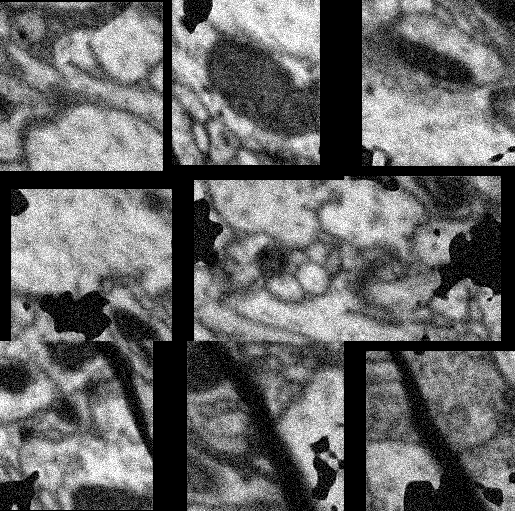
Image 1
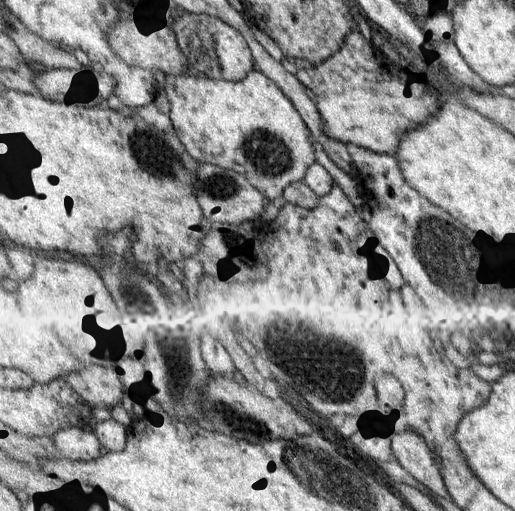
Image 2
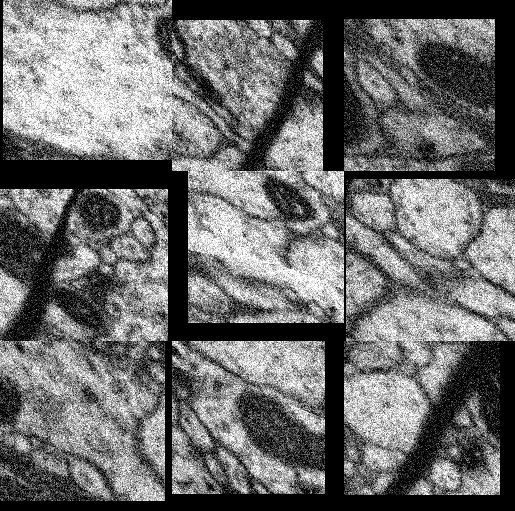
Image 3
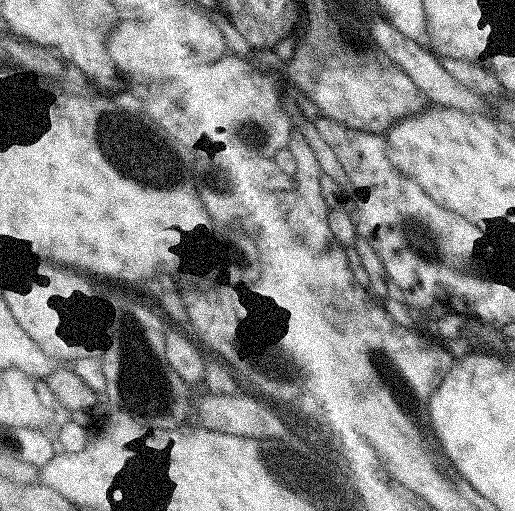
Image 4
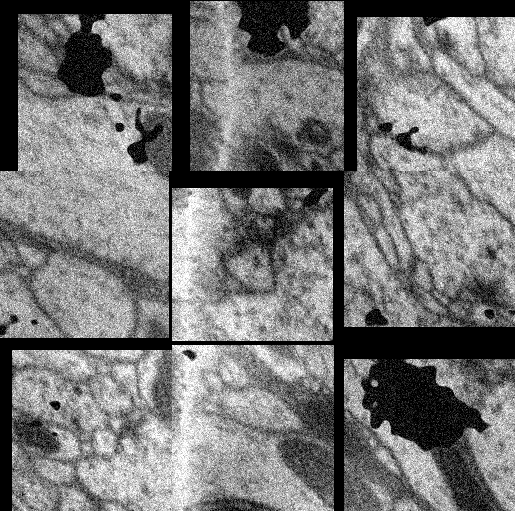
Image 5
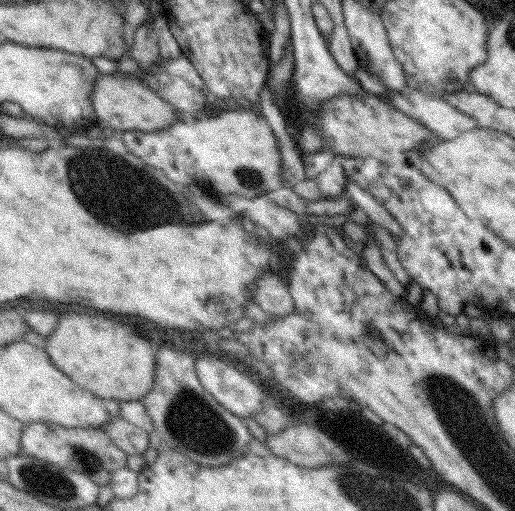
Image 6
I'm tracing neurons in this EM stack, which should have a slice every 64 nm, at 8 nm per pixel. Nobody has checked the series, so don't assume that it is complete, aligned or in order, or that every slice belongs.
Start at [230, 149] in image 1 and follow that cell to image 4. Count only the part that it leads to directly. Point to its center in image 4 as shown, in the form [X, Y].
[374, 262]

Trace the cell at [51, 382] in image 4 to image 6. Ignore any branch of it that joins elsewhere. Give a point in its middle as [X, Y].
[133, 440]

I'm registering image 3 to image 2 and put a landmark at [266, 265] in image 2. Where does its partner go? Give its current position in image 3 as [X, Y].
[92, 316]

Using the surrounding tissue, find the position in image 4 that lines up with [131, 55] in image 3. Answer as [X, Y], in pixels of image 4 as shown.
[68, 151]

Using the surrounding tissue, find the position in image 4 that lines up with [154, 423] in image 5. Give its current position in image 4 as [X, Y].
[125, 422]

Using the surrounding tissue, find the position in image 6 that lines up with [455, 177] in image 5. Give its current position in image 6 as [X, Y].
[440, 198]

